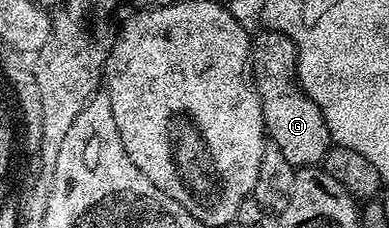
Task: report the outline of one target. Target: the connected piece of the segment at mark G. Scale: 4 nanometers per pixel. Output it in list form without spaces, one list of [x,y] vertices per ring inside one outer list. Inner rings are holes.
[[[265,28],[252,39],[253,85],[261,97],[265,133],[268,141],[295,168],[317,166],[324,163],[330,148],[329,129],[323,120],[323,112],[301,91],[297,80],[297,49],[283,32]],[[261,34],[261,35],[260,35]],[[258,36],[258,38],[257,38]]]

